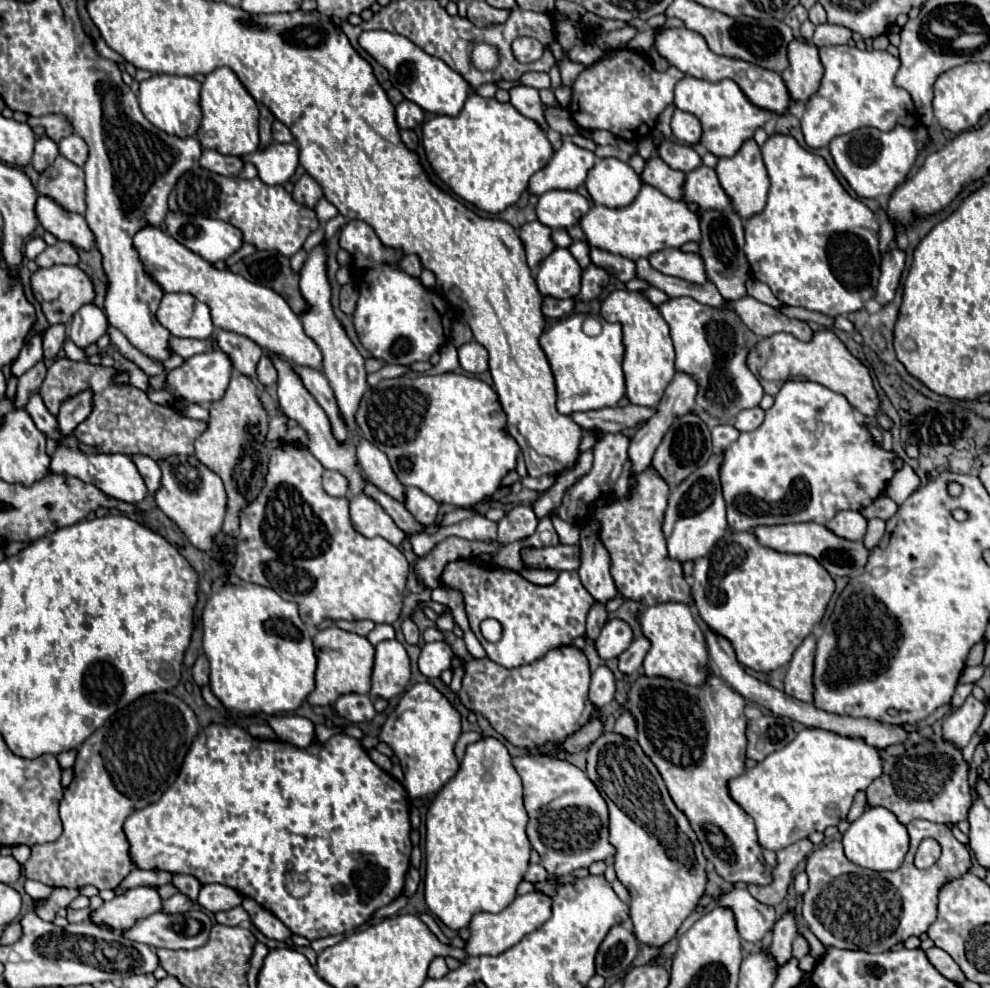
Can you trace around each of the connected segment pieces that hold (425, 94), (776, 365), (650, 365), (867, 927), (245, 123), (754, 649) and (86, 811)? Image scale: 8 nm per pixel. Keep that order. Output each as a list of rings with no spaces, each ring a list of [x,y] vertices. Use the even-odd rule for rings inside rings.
[[[385,30],[363,32],[359,36],[361,48],[371,54],[387,72],[389,82],[397,88],[409,102],[415,102],[425,112],[439,114],[439,116],[457,116],[469,96],[469,84],[463,80],[461,74],[451,70],[443,60],[429,56],[411,40],[401,34],[391,34]]]
[[[815,330],[809,342],[803,342],[791,334],[775,334],[769,338],[761,338],[747,354],[747,366],[757,376],[757,380],[769,382],[761,384],[765,394],[775,396],[787,380],[811,380],[831,388],[833,392],[843,394],[849,400],[851,408],[865,416],[873,418],[879,410],[879,398],[873,388],[873,380],[869,376],[867,366],[863,366],[855,356],[851,356],[851,352],[835,336],[833,330]]]
[[[615,290],[601,304],[601,316],[607,322],[619,322],[623,326],[623,372],[627,386],[627,400],[637,406],[657,406],[663,398],[667,384],[675,374],[675,352],[669,336],[669,326],[661,318],[659,310],[645,300],[639,292]]]
[[[913,820],[907,824],[911,846],[903,864],[895,872],[875,872],[861,868],[847,860],[841,840],[831,840],[813,850],[807,860],[809,890],[803,894],[801,914],[809,930],[821,940],[823,946],[885,952],[895,944],[905,942],[909,936],[919,936],[937,918],[937,892],[945,878],[957,878],[969,872],[971,852],[961,844],[945,824],[933,824],[927,820]],[[921,838],[935,838],[943,854],[935,866],[919,870],[913,864],[915,850]]]
[[[225,66],[215,68],[211,74],[205,76],[205,82],[201,88],[201,110],[203,110],[203,122],[197,132],[197,138],[205,148],[211,148],[219,154],[229,154],[229,156],[243,156],[257,150],[259,108],[253,96],[245,90],[245,86],[239,82],[239,78],[231,68],[225,68]]]
[[[727,532],[707,556],[695,560],[691,578],[691,596],[699,618],[711,632],[731,642],[741,666],[757,672],[777,670],[791,660],[797,646],[811,634],[815,624],[821,622],[835,590],[833,578],[815,558],[805,554],[781,554],[765,548],[751,532]]]
[[[171,692],[141,696],[123,712],[111,716],[101,728],[97,728],[77,750],[77,760],[73,766],[75,778],[65,790],[59,804],[63,834],[55,842],[31,846],[31,858],[23,866],[25,878],[43,882],[53,888],[79,890],[87,884],[93,884],[99,890],[119,888],[119,884],[133,870],[133,864],[129,860],[129,844],[123,834],[123,822],[131,812],[157,802],[161,794],[173,784],[179,774],[181,762],[191,748],[193,738],[197,736],[197,730],[199,724],[193,710]]]

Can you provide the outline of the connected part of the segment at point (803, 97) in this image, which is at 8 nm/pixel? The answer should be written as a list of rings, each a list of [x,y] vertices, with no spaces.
[[[795,38],[789,44],[789,68],[781,74],[793,104],[807,104],[807,100],[819,90],[823,78],[823,66],[817,56],[817,46]]]

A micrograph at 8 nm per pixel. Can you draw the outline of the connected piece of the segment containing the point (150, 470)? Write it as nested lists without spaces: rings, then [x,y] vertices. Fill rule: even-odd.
[[[131,456],[131,460],[135,460],[135,466],[137,470],[141,472],[149,492],[153,494],[157,488],[159,488],[159,482],[161,482],[161,470],[157,466],[155,460],[151,460],[149,456]]]

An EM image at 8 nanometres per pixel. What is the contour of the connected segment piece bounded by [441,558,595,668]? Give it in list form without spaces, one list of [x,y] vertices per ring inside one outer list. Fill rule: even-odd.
[[[475,558],[449,562],[441,574],[441,586],[459,590],[463,594],[465,614],[473,634],[485,648],[487,658],[505,668],[533,664],[551,648],[559,648],[561,644],[567,646],[575,638],[583,638],[585,616],[595,602],[587,588],[583,588],[577,572],[563,572],[557,582],[539,586],[509,568],[489,568],[485,564],[479,564]],[[487,618],[495,618],[501,624],[503,636],[499,642],[489,642],[483,638],[479,624]]]

